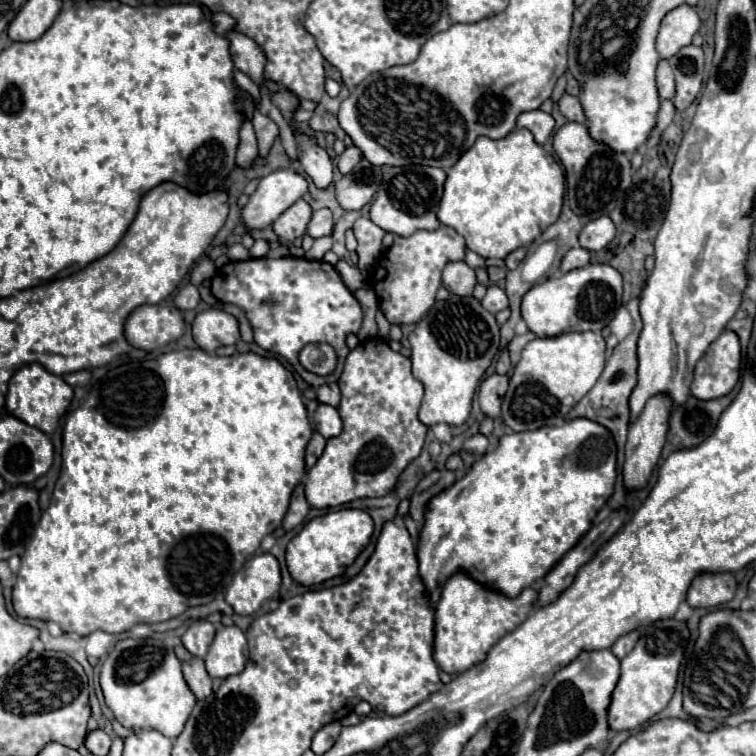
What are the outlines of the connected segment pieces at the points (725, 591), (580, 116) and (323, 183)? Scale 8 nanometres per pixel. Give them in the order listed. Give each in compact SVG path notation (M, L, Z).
M701 573L693 579L689 591L687 591L687 603L691 607L717 607L721 603L727 603L733 599L737 589L737 581L733 573Z
M563 95L559 101L561 113L567 117L567 121L577 121L577 123L587 123L587 117L583 113L583 107L577 97L573 95Z
M299 137L299 163L303 165L305 173L313 179L317 189L327 189L333 183L333 163L325 149L317 147L313 139Z

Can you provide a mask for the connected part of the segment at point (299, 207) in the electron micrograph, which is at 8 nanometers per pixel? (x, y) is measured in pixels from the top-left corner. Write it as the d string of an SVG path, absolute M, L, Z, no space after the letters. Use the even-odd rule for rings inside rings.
M299 199L285 213L281 213L279 219L273 223L275 235L285 243L303 237L305 229L307 229L307 223L311 219L311 213L313 213L313 209L309 207L309 203Z

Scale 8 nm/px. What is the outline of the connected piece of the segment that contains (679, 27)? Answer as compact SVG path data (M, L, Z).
M687 3L669 11L661 21L661 29L657 35L657 51L661 59L671 59L673 55L677 55L677 51L691 45L691 39L699 31L699 27L701 19Z

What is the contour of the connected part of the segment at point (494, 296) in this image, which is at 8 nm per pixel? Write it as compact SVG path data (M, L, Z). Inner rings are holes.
M489 285L487 287L487 295L483 297L481 305L489 311L489 313L497 313L497 311L503 311L509 307L509 301L507 301L507 295L503 289L499 289L497 285Z

